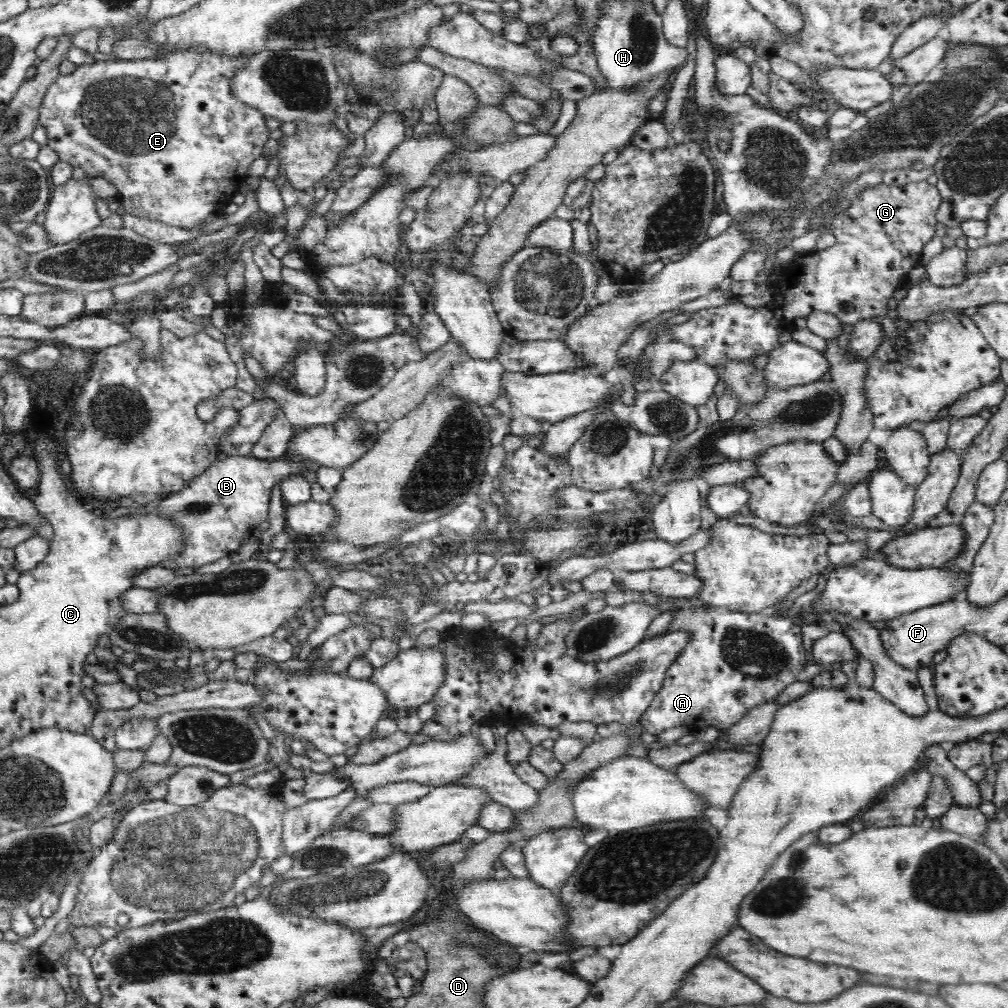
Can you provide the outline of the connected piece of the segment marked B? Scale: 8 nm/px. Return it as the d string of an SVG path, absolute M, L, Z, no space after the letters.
M251 455L214 460L202 474L194 476L186 488L164 495L156 505L158 517L182 529L180 550L170 559L179 567L195 571L224 556L233 556L247 532L267 520L272 486L290 474L298 475L302 468L304 462L301 461L262 460Z

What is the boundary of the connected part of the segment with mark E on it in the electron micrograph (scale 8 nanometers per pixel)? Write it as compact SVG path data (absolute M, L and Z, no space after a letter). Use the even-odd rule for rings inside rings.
M180 51L166 58L116 60L86 62L76 66L70 74L58 75L46 91L42 106L40 107L39 124L46 129L48 136L47 146L58 154L60 162L68 162L74 168L80 168L88 178L104 178L114 185L118 192L117 202L122 203L126 214L139 218L162 222L166 225L183 229L191 229L210 215L222 212L223 208L232 203L232 198L239 192L240 186L249 178L248 170L252 162L262 157L264 144L269 140L270 130L266 128L266 115L258 109L248 107L232 95L230 78L236 74L238 68L246 64L250 54L228 55L212 53L196 53L196 51Z

